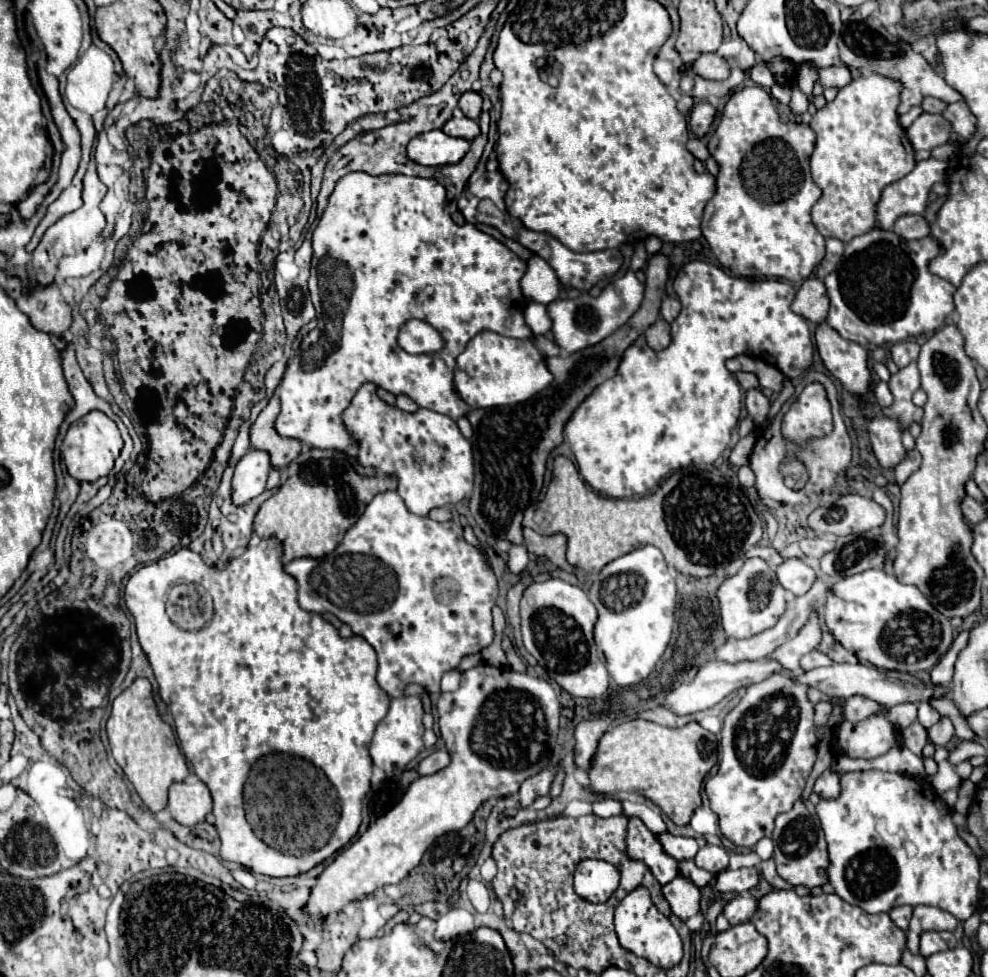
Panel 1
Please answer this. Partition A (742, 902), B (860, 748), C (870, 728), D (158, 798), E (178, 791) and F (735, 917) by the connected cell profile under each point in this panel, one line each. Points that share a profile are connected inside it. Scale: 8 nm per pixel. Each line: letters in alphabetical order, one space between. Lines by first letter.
A F
B C
D
E

